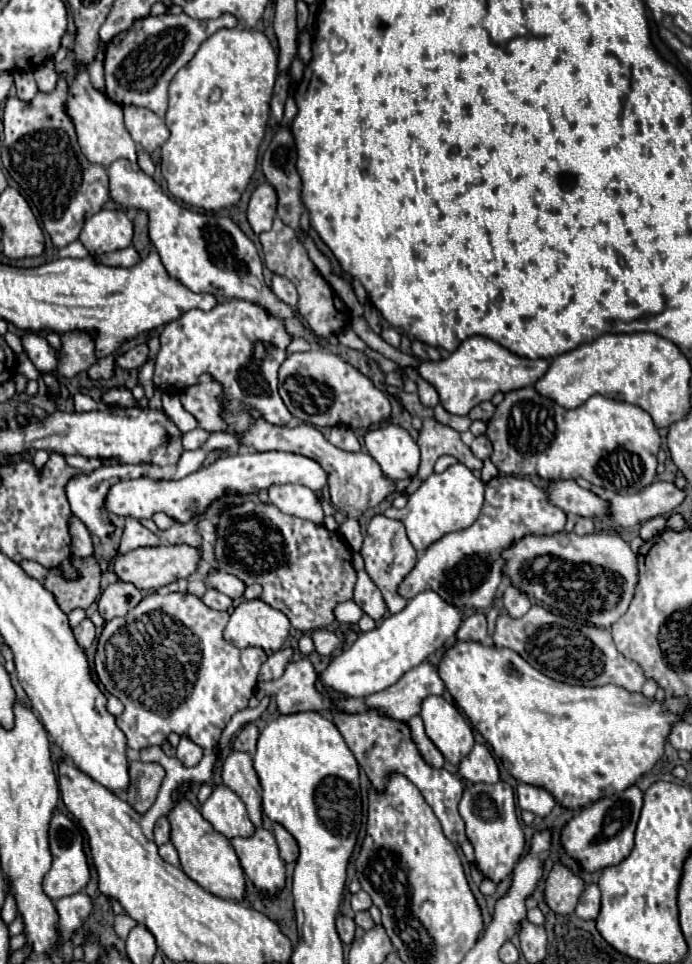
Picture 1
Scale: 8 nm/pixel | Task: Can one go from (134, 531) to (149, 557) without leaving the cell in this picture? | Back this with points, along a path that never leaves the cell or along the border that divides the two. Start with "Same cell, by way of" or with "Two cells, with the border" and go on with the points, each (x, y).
Two cells, with the border (112, 565), (113, 562), (119, 556), (131, 553), (131, 550), (136, 550), (142, 547), (160, 546), (162, 543)

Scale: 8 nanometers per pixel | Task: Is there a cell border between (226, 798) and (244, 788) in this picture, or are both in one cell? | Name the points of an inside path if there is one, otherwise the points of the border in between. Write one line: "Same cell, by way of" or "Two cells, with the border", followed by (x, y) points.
Two cells, with the border (220, 782), (231, 788), (245, 803), (249, 818), (256, 828)

